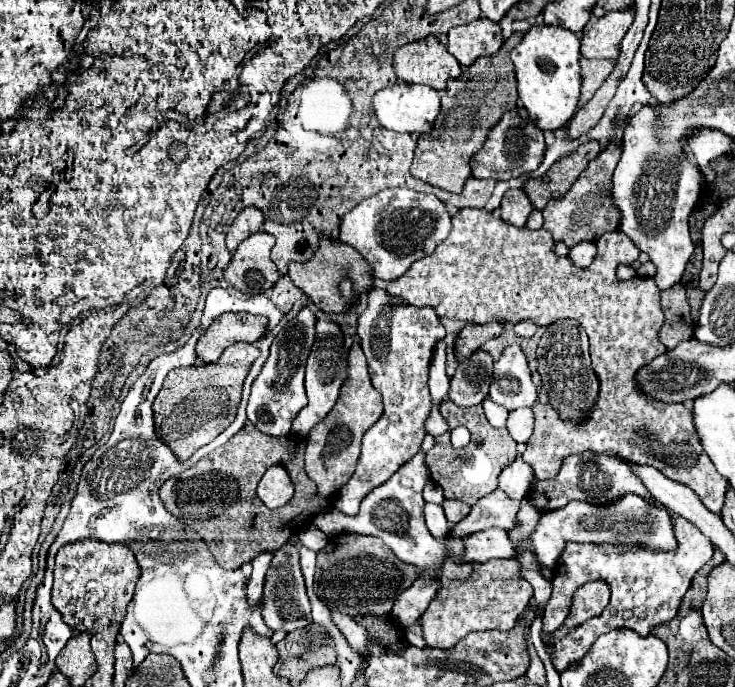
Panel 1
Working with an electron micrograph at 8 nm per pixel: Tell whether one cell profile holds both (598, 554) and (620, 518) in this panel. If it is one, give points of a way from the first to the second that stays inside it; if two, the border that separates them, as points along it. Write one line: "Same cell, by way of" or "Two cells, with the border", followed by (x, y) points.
Two cells, with the border (559, 560), (560, 554), (563, 554), (567, 543), (570, 542), (597, 545), (609, 544), (627, 549), (632, 549), (636, 546), (647, 546), (649, 548)

